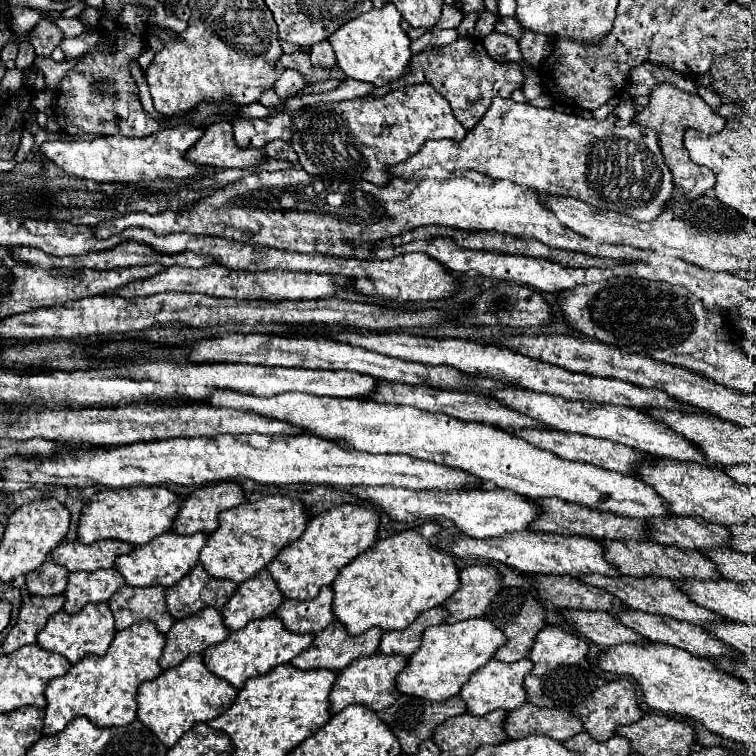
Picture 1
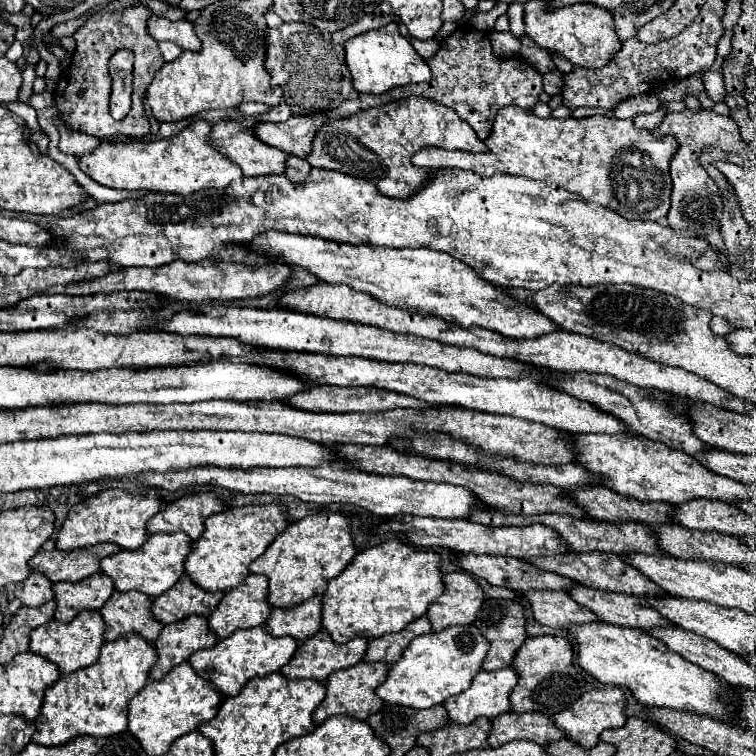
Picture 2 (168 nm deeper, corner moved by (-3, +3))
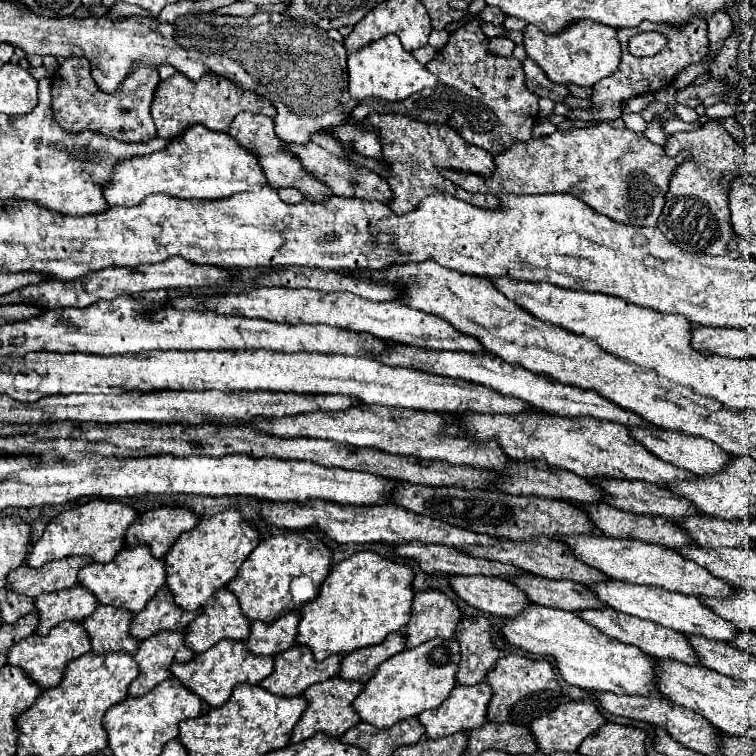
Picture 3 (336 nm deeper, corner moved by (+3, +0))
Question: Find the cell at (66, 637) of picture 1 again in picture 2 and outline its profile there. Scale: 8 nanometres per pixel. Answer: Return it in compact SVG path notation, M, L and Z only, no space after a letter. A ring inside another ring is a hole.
M85 610L85 612L79 612L69 624L51 620L47 624L35 628L31 632L29 652L35 652L35 654L47 658L49 662L53 662L61 674L71 674L71 672L91 666L97 660L99 648L103 644L103 632L105 632L105 622L103 622L101 614L95 610Z

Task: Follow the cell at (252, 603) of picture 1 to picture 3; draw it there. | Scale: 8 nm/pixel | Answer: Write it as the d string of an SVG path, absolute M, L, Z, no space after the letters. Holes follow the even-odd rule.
M221 587L203 607L203 613L191 621L185 643L201 653L213 647L219 639L241 639L249 637L251 621L243 615L237 597Z

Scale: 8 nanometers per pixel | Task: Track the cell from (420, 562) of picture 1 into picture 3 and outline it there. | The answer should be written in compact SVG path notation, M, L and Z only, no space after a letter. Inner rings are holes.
M361 551L361 553L355 553L353 557L337 563L331 569L329 577L321 583L319 597L299 609L301 623L299 623L297 643L309 645L313 649L317 661L327 659L333 653L347 655L355 649L381 643L389 633L401 631L409 623L411 603L413 603L413 597L415 597L413 577L415 577L415 571L409 563L397 563L393 559L377 555L373 551Z

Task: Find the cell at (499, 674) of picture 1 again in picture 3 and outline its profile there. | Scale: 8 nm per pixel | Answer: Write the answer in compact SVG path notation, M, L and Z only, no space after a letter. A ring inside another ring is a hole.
M477 683L473 687L457 685L449 699L419 715L419 721L427 729L427 737L439 739L457 731L471 731L487 721L487 707L493 697L489 683Z

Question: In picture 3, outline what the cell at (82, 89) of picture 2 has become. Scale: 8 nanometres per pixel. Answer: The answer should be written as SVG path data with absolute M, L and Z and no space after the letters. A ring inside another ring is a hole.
M69 57L59 65L57 73L53 75L53 117L69 133L95 131L113 137L117 141L155 139L157 131L149 115L149 105L157 81L161 79L155 65L139 65L137 69L133 69L133 73L129 73L129 77L125 77L117 93L101 93L101 89L93 85L87 59Z

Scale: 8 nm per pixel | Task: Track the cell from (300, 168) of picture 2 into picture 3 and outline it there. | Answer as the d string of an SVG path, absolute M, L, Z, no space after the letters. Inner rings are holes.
M281 187L277 193L285 203L301 203L303 201L303 193L293 187Z

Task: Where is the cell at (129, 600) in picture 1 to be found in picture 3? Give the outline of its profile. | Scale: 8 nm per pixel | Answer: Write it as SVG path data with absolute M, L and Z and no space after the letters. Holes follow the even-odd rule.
M97 605L93 615L83 621L85 631L91 637L93 653L113 653L113 651L131 651L135 653L141 645L135 637L129 635L129 625L133 613L127 609L117 609L109 605Z

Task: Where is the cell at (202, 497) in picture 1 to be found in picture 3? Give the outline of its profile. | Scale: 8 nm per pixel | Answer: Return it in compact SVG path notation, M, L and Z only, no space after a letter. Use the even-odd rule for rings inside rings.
M159 507L139 515L137 519L147 521L135 521L129 527L125 537L127 547L147 543L151 547L151 553L159 559L165 557L181 533L197 527L199 523L199 517L187 507Z

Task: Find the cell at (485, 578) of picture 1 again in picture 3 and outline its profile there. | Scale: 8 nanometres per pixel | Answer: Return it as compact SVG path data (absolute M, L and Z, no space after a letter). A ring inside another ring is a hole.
M427 589L417 593L413 599L413 615L405 629L407 649L435 637L451 639L461 617L461 609L441 589Z

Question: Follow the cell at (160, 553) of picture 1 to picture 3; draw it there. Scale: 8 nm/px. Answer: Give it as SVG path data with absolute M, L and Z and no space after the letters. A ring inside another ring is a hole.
M137 545L133 549L123 549L111 563L91 563L79 571L79 583L95 593L99 603L125 607L133 613L139 613L147 601L165 585L165 561L157 559L145 549L145 545Z

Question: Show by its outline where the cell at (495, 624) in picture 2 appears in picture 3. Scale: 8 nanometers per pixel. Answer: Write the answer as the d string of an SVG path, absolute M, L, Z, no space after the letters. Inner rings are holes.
M479 613L477 617L463 617L457 625L455 637L461 643L461 663L457 671L459 685L477 685L485 673L493 669L501 651L493 643L493 627L489 619Z

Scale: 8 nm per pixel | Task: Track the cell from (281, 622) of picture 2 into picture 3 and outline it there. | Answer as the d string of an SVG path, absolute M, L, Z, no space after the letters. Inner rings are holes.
M289 611L281 615L277 621L253 621L251 623L251 635L247 639L247 645L253 653L259 655L277 655L295 645L297 641L297 625L299 625L299 613Z

